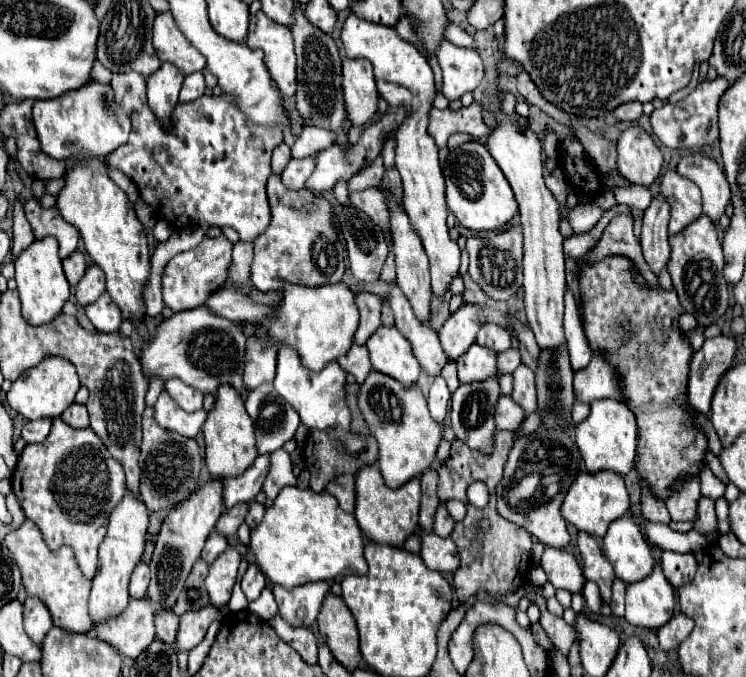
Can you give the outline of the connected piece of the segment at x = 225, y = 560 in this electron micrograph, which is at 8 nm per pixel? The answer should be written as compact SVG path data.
M228 547L218 559L210 565L210 573L206 577L206 589L210 595L212 605L226 605L232 595L232 587L238 579L240 567L240 553Z

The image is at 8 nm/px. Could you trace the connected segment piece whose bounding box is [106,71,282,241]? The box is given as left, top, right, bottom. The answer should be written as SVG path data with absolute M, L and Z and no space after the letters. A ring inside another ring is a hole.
M134 71L112 77L112 89L122 107L130 113L132 133L130 141L106 157L110 169L120 169L138 187L140 197L158 209L160 217L168 219L176 229L190 223L200 225L230 225L238 231L240 241L254 241L270 225L270 205L266 197L266 179L270 177L272 151L282 143L282 131L278 127L254 127L230 95L202 95L192 103L180 103L174 107L172 129L164 129L158 117L146 103L146 77Z

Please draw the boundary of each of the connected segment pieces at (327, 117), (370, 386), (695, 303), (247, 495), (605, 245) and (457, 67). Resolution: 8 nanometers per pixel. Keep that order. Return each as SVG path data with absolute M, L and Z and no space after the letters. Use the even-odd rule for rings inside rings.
M296 11L294 15L294 27L292 27L292 37L296 45L296 57L298 57L298 91L296 91L296 107L300 115L310 121L312 125L332 129L336 131L342 147L346 147L346 137L348 131L342 129L346 121L346 109L344 109L344 99L342 99L342 63L340 63L340 51L334 43L334 39L318 27L310 25L304 11Z
M372 371L368 379L360 385L358 403L366 423L370 425L372 435L378 441L378 467L390 489L402 487L402 483L408 483L410 479L422 475L422 471L432 467L438 443L442 439L442 425L438 425L430 417L428 403L418 385L406 389L392 377Z
M702 215L700 219L690 223L686 231L680 231L678 235L670 235L668 273L672 277L672 283L680 297L682 307L686 309L686 313L694 315L702 327L716 323L728 309L728 301L730 301L728 283L724 279L722 269L724 269L724 253L716 235L716 227L710 221L710 217ZM702 261L708 261L708 267L698 271L698 265Z
M260 455L256 459L256 463L244 475L222 479L222 503L224 503L224 507L230 509L238 503L252 501L258 495L258 491L262 489L268 467L270 467L270 457Z
M616 215L606 225L600 241L596 243L594 251L590 251L590 261L600 261L608 255L628 255L638 263L638 269L645 280L654 287L659 287L658 278L651 271L646 261L642 259L642 249L638 239L632 233L632 217L630 215Z
M442 39L436 57L444 75L442 95L448 101L462 99L462 95L474 91L484 77L482 59L472 47L458 47L448 39Z

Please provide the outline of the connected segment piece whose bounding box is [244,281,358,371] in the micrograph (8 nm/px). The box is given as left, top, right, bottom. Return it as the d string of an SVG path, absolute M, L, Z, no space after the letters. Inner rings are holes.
M342 281L324 287L304 287L284 283L284 301L278 305L278 317L264 325L244 325L246 337L260 337L268 343L290 345L298 349L302 365L310 371L322 371L330 361L346 355L354 343L354 331L358 329L358 307L354 293Z

